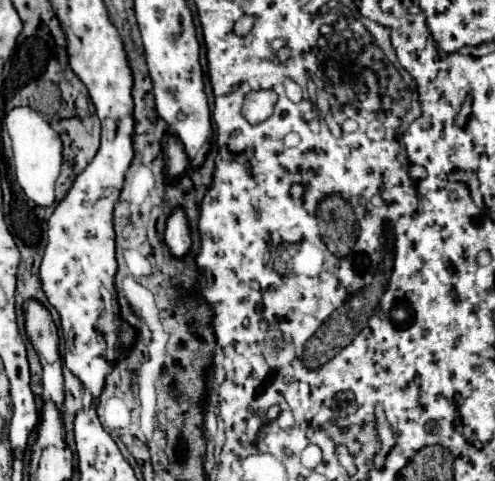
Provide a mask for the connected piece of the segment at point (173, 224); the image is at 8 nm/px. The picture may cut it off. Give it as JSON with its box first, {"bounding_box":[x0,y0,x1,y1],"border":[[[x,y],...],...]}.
{"bounding_box":[164,207,190,257],"border":[[[178,207],[178,209],[174,209],[172,215],[168,217],[164,241],[168,243],[172,255],[182,257],[182,255],[188,253],[188,249],[190,249],[190,231],[188,231],[188,223],[186,223],[184,209]]]}

